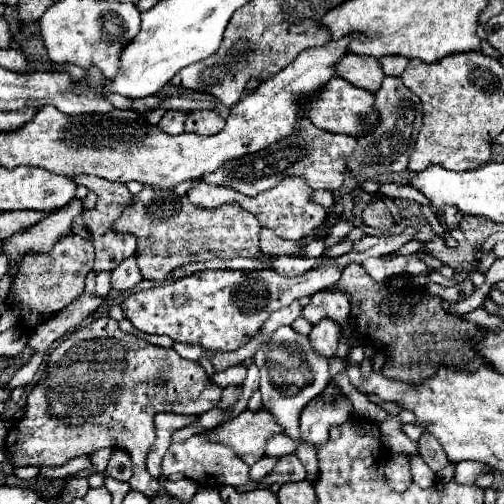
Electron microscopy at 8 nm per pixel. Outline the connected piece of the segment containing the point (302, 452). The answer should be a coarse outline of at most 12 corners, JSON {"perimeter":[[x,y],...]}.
{"perimeter":[[301,443],[297,457],[307,469],[307,481],[317,481],[315,447]]}

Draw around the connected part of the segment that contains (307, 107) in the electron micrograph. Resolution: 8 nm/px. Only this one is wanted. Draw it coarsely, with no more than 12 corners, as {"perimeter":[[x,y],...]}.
{"perimeter":[[333,77],[303,101],[319,129],[359,137],[379,121],[371,91]]}

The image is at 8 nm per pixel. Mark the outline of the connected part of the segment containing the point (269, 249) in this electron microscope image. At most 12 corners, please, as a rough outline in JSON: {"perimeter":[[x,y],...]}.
{"perimeter":[[261,229],[265,255],[301,255],[303,245]]}

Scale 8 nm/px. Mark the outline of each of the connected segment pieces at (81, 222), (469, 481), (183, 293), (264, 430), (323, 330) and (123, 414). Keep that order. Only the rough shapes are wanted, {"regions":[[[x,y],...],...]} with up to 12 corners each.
{"regions":[[[73,175],[97,205],[73,221],[73,235],[95,245],[93,273],[113,271],[135,253],[133,235],[111,223],[131,203],[123,183]],[[457,463],[455,483],[473,485],[483,463]],[[417,229],[361,237],[299,277],[199,271],[121,303],[143,333],[209,351],[249,343],[265,319],[333,287]],[[265,407],[247,409],[213,429],[247,465],[265,455],[265,441],[283,433]],[[321,319],[311,335],[317,353],[333,357],[341,325]],[[109,315],[49,355],[11,465],[127,449],[147,499],[155,411],[201,415],[221,387]]]}

